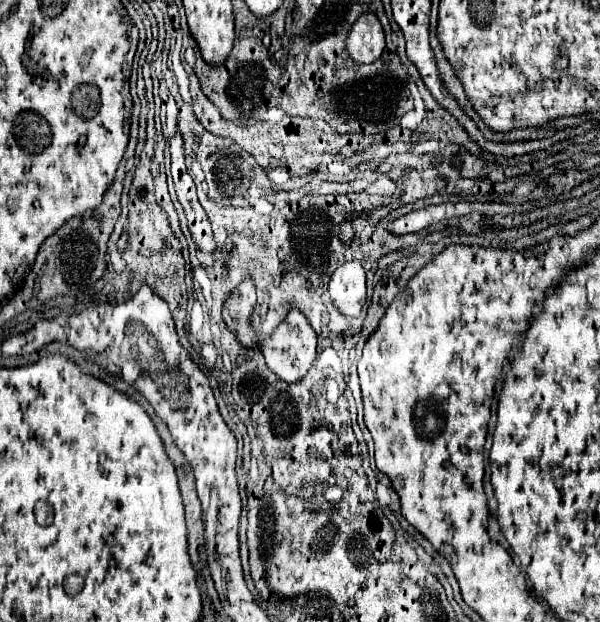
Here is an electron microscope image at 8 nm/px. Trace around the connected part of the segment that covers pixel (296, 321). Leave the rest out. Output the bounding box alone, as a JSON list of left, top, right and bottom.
[263,311,317,383]

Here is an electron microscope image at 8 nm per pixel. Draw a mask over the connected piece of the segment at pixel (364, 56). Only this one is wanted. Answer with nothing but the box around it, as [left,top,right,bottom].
[345,13,385,65]

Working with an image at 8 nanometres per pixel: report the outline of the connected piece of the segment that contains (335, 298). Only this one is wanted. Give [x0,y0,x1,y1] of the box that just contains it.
[329,263,367,319]

